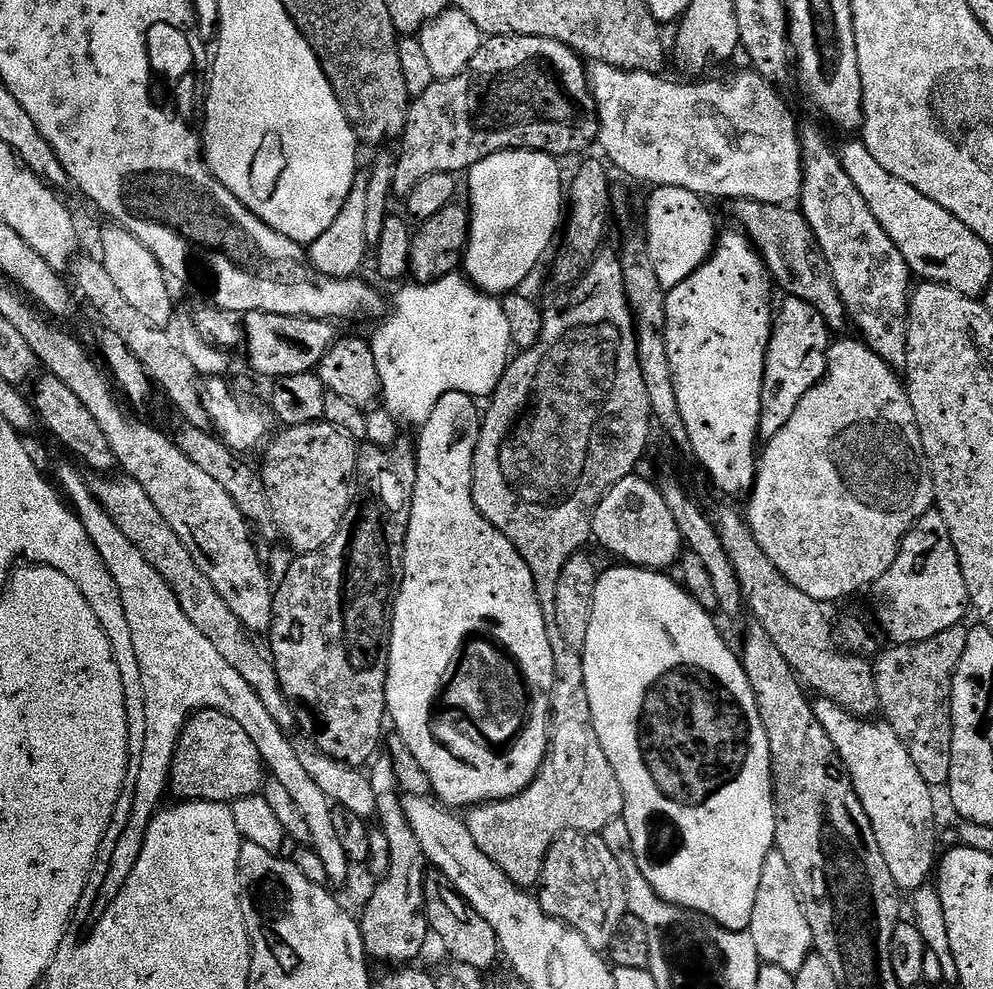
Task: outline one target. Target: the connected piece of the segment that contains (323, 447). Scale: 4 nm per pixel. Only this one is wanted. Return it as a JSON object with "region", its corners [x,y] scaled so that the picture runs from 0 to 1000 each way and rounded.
{"region":[[[325,427],[295,433],[287,432],[285,436],[286,438],[278,446],[275,444],[269,450],[271,453],[266,461],[266,470],[261,470],[260,473],[270,496],[274,527],[278,530],[279,539],[283,543],[286,541],[287,548],[295,554],[295,559],[322,558],[338,543],[346,527],[348,516],[354,511],[361,484],[359,475],[361,449],[348,439],[344,439],[344,435]]]}

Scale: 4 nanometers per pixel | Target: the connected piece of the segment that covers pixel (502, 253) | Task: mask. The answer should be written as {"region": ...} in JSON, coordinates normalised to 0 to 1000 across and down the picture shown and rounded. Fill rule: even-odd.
{"region":[[[521,150],[517,153],[507,155],[508,162],[508,182],[491,182],[487,186],[487,235],[476,234],[473,239],[473,263],[475,259],[475,276],[474,282],[480,291],[485,295],[491,296],[493,299],[501,301],[507,300],[509,297],[516,297],[521,294],[520,291],[540,270],[544,267],[544,262],[552,255],[552,250],[561,242],[562,236],[566,231],[566,215],[570,210],[570,182],[564,179],[565,163],[561,159],[552,157],[551,154],[532,154],[529,150]]]}

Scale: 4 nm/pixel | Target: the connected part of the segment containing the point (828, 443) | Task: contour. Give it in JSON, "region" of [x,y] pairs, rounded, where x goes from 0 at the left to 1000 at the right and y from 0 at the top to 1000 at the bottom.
{"region":[[[865,342],[846,344],[843,348],[841,345],[834,353],[834,377],[830,383],[814,395],[808,406],[804,406],[796,427],[792,427],[792,431],[788,431],[788,435],[783,435],[783,439],[779,439],[779,443],[775,443],[768,450],[761,470],[761,489],[751,509],[753,509],[751,525],[759,548],[763,548],[771,564],[775,564],[775,568],[779,568],[779,572],[783,572],[787,580],[796,588],[800,588],[800,593],[804,593],[808,601],[816,601],[816,605],[835,609],[834,607],[850,607],[853,603],[868,598],[869,595],[877,596],[882,592],[888,580],[892,580],[892,576],[900,572],[900,564],[904,564],[906,549],[910,547],[912,540],[921,532],[924,524],[928,524],[928,520],[940,517],[943,509],[939,476],[931,461],[924,427],[920,423],[920,411],[916,411],[911,385],[904,379],[903,373],[888,366],[888,362],[884,362]]]}

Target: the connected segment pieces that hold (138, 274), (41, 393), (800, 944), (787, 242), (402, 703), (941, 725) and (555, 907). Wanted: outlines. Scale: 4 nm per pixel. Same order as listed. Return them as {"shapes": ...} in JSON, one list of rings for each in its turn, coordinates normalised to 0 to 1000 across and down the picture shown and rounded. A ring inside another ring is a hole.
{"shapes":[[[[109,229],[101,235],[100,262],[111,273],[111,282],[119,294],[127,297],[127,302],[135,309],[135,313],[143,313],[143,322],[151,326],[151,330],[159,330],[163,333],[170,331],[173,324],[173,299],[165,292],[167,276],[164,269],[157,265],[155,257],[135,241],[135,237],[126,235],[120,229]]],[[[47,378],[41,379],[35,388],[36,397],[31,397],[30,404],[43,432],[45,429],[66,456],[74,457],[87,472],[94,473],[97,479],[116,478],[119,470],[115,463],[115,455],[111,455],[111,446],[107,443],[107,438],[99,432],[98,425],[88,417],[87,410],[70,395],[70,390],[66,390],[62,382],[54,382]]],[[[778,859],[767,876],[767,888],[763,891],[763,908],[759,908],[759,924],[755,924],[755,936],[752,942],[758,946],[762,964],[769,975],[778,975],[796,984],[808,981],[808,973],[819,966],[820,956],[816,944],[816,932],[812,932],[812,924],[806,915],[806,909],[800,896],[800,887],[796,884],[796,876],[788,863]]],[[[738,202],[735,210],[738,220],[746,226],[742,228],[769,262],[773,278],[777,280],[780,290],[784,294],[787,291],[794,299],[820,309],[820,313],[828,317],[839,337],[855,331],[854,314],[844,297],[836,269],[820,241],[820,233],[816,233],[809,213],[798,208],[768,206],[758,202]]],[[[464,396],[445,398],[445,402],[441,402],[441,411],[437,411],[433,423],[422,434],[423,450],[417,453],[419,489],[415,493],[413,528],[407,545],[407,580],[403,583],[399,612],[395,614],[395,644],[389,681],[390,727],[428,780],[434,804],[455,819],[471,819],[497,809],[518,807],[522,802],[529,801],[552,764],[554,747],[538,746],[532,752],[532,760],[528,760],[516,775],[508,777],[506,783],[495,783],[487,789],[485,779],[479,781],[479,777],[459,772],[451,760],[443,760],[443,756],[435,752],[435,747],[431,745],[431,711],[435,709],[435,700],[439,700],[439,692],[443,692],[443,679],[451,675],[451,667],[455,667],[455,659],[459,659],[459,651],[463,651],[467,639],[485,637],[495,639],[495,643],[504,643],[504,647],[508,647],[508,651],[514,652],[520,658],[520,663],[524,663],[528,679],[532,679],[534,694],[558,694],[560,689],[558,656],[554,654],[554,641],[550,641],[550,625],[542,609],[538,580],[514,544],[493,532],[481,512],[477,512],[475,472],[485,428],[485,417],[479,414],[479,408],[476,401]]],[[[964,633],[957,637],[949,637],[949,641],[941,641],[941,645],[933,645],[923,651],[894,653],[894,656],[892,656],[883,667],[880,667],[880,690],[884,694],[884,710],[886,711],[889,731],[898,735],[900,742],[904,742],[908,754],[912,754],[912,758],[916,762],[920,775],[924,775],[924,783],[928,783],[928,787],[935,792],[936,797],[954,793],[957,787],[957,758],[959,757],[959,687],[965,677],[965,669],[969,669],[969,660],[973,658],[974,644],[975,635]]],[[[574,841],[557,849],[556,858],[548,869],[548,879],[542,895],[542,909],[551,926],[564,930],[582,944],[586,944],[592,956],[603,964],[611,961],[618,948],[618,940],[622,940],[629,926],[633,925],[626,880],[618,863],[614,863],[614,855],[610,855],[607,844],[604,843]]]]}

